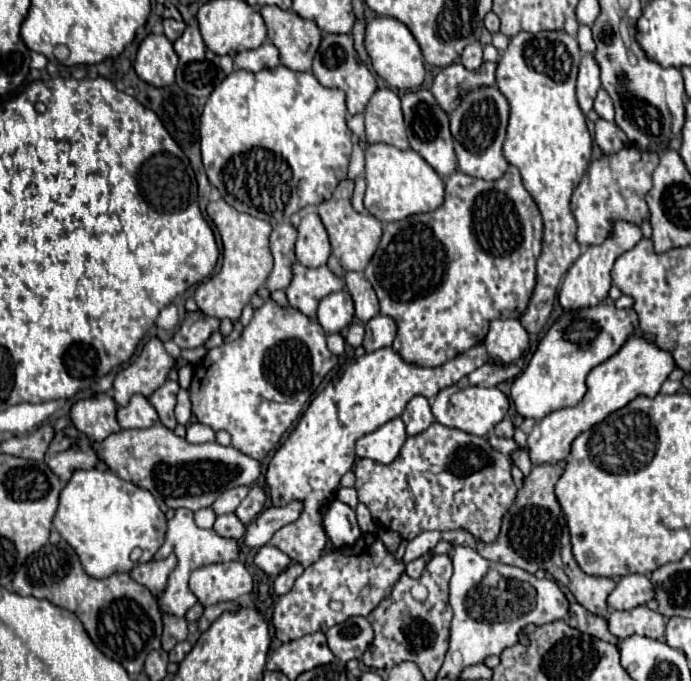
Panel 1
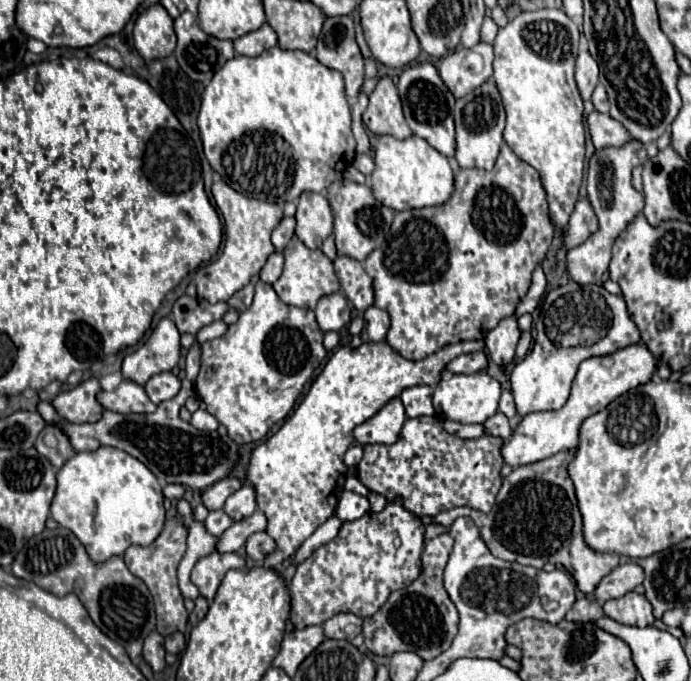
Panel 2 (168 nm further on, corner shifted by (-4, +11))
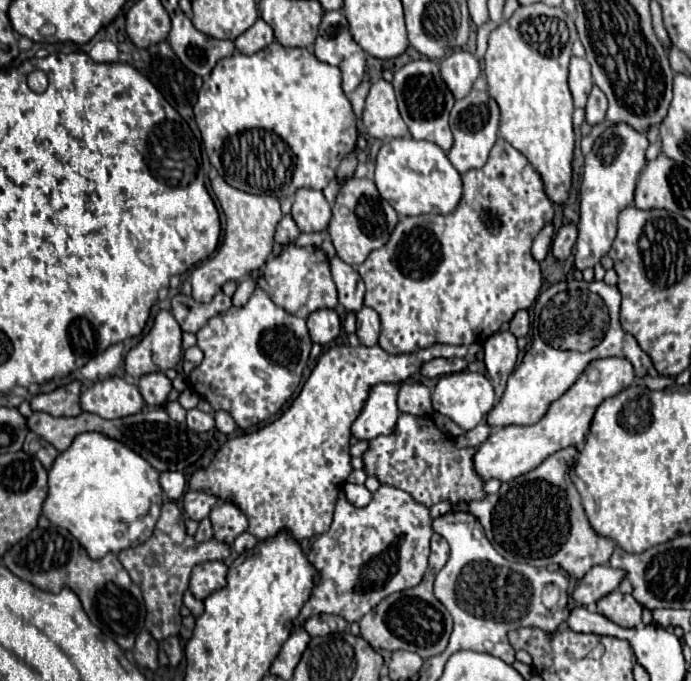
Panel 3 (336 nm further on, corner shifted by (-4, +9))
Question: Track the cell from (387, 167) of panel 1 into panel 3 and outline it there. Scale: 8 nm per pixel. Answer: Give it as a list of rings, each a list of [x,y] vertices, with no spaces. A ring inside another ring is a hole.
[[[394,138],[382,144],[376,156],[378,192],[400,216],[420,214],[452,214],[462,200],[462,180],[450,164],[446,152],[428,140]]]

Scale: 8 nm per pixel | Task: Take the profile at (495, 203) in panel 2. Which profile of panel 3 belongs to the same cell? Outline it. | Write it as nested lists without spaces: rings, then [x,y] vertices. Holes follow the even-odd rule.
[[[498,138],[496,144],[490,150],[490,156],[486,160],[486,164],[478,170],[468,170],[462,176],[464,182],[464,196],[460,206],[456,208],[456,212],[444,216],[444,214],[422,214],[422,216],[406,216],[398,222],[398,226],[394,228],[394,234],[390,236],[390,240],[386,242],[386,246],[382,246],[380,250],[372,250],[368,254],[368,258],[358,266],[358,274],[362,276],[362,280],[366,282],[366,298],[364,298],[364,306],[370,306],[378,312],[380,316],[380,340],[378,344],[390,352],[390,354],[404,354],[404,352],[418,352],[422,348],[428,348],[430,344],[484,344],[492,334],[498,332],[498,328],[508,322],[518,310],[522,308],[530,308],[538,294],[540,294],[540,286],[542,286],[542,278],[540,278],[540,266],[538,262],[532,258],[532,240],[536,238],[536,234],[542,230],[542,226],[546,222],[552,220],[554,216],[554,208],[552,202],[548,200],[542,180],[538,176],[538,172],[530,166],[530,162],[526,160],[524,154],[520,154],[512,144],[508,144],[504,138]]]

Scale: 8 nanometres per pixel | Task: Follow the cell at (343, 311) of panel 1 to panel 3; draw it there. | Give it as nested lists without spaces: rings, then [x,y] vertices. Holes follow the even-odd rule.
[[[316,310],[306,318],[306,326],[308,326],[310,340],[324,346],[338,336],[342,328],[342,320],[336,310]]]

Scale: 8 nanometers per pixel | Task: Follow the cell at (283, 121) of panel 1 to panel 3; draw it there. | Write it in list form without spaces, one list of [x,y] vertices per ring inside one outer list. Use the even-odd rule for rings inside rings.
[[[278,42],[252,56],[234,52],[222,58],[200,88],[194,104],[194,116],[210,164],[230,186],[250,194],[270,194],[282,200],[292,198],[298,188],[324,190],[342,158],[354,150],[358,138],[352,104],[342,92],[340,80],[336,66],[320,62],[304,48],[284,48]]]

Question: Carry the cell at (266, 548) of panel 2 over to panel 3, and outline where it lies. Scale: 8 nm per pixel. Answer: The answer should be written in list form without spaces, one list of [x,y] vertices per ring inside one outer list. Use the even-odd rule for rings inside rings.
[[[242,532],[236,540],[234,540],[234,544],[232,544],[232,548],[238,552],[238,554],[244,554],[246,550],[252,550],[254,546],[256,546],[256,538],[250,534],[250,532]]]

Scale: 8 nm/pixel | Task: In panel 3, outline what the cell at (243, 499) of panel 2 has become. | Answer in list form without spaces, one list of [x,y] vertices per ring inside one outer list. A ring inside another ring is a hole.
[[[222,502],[216,508],[212,508],[210,522],[212,522],[214,538],[224,544],[232,544],[234,538],[238,534],[246,532],[246,528],[248,528],[248,520],[242,514],[242,510],[230,502]]]

